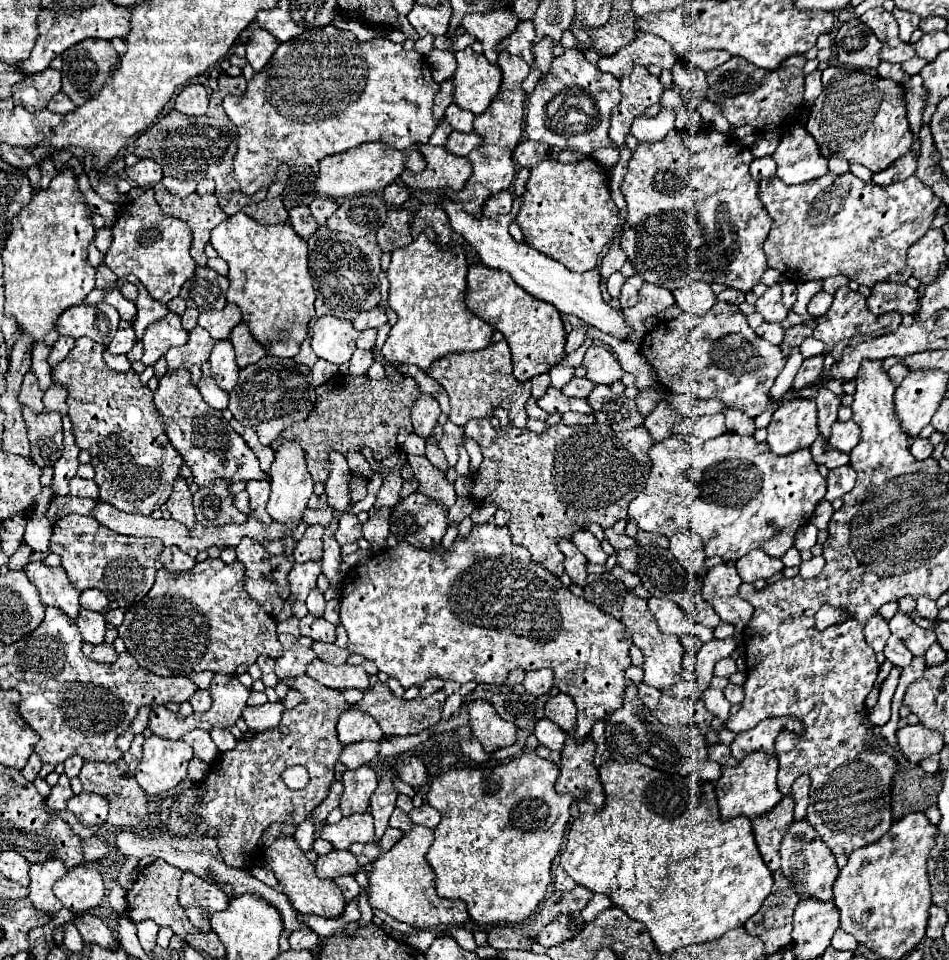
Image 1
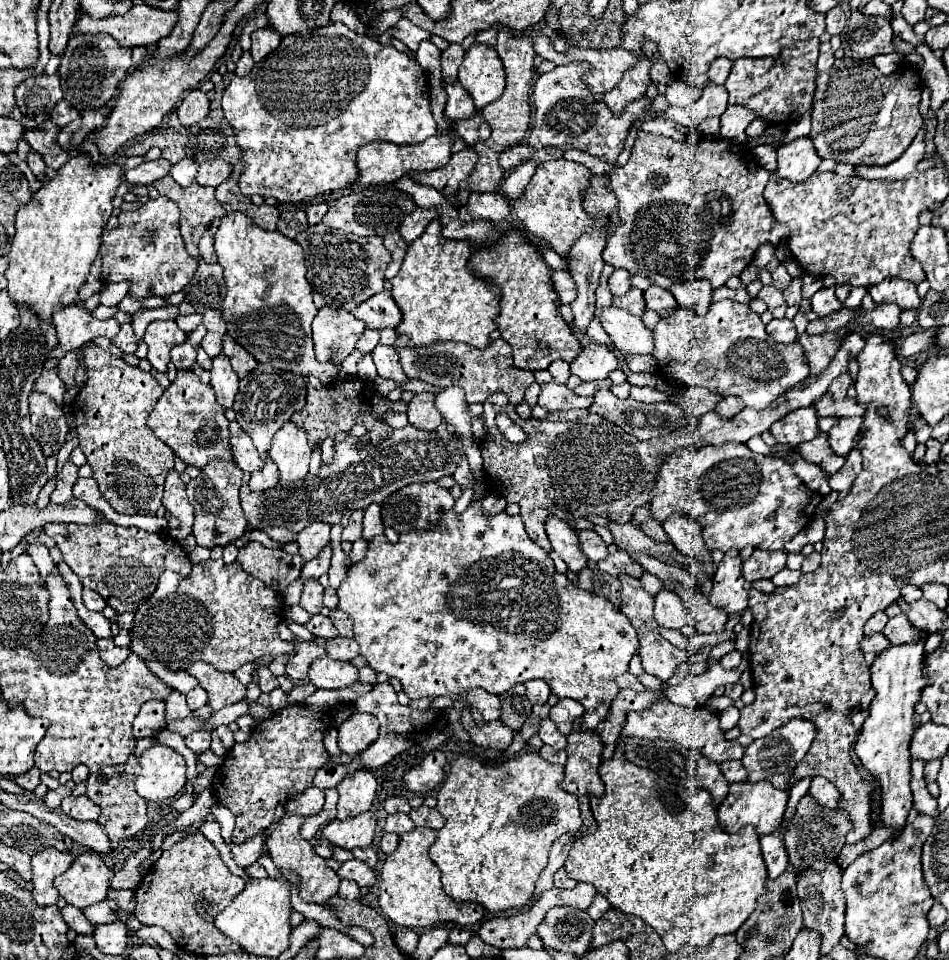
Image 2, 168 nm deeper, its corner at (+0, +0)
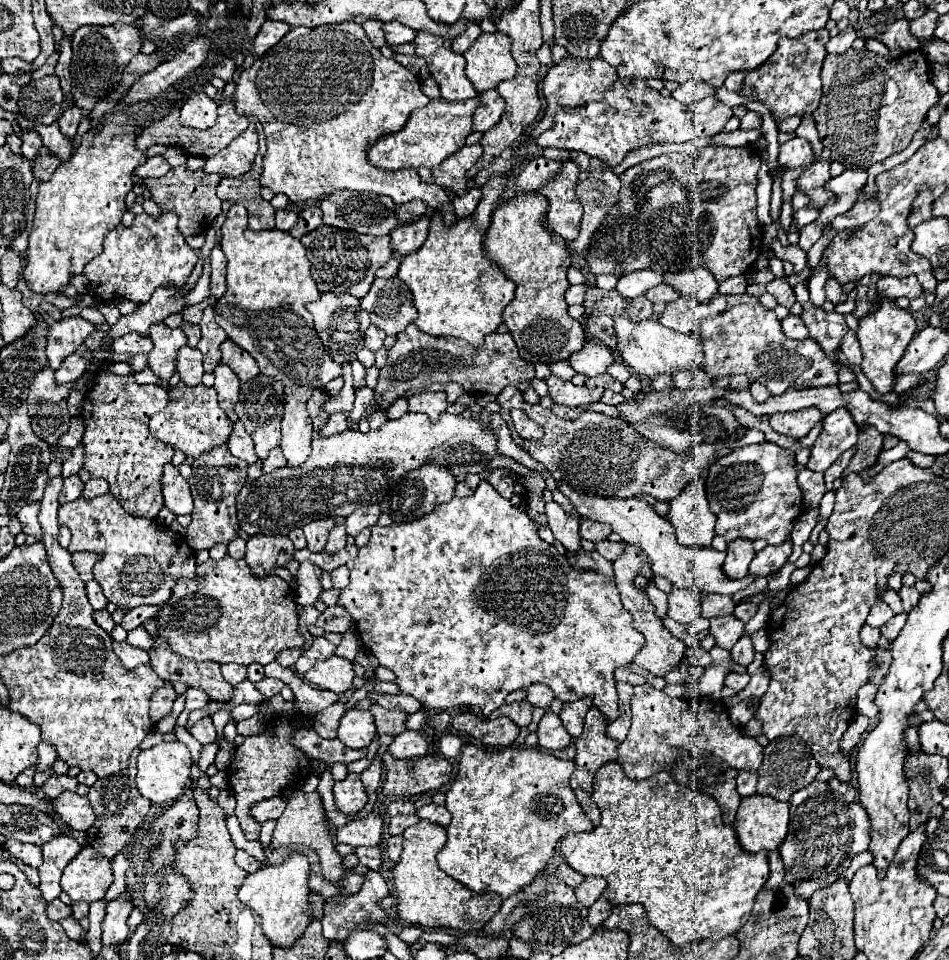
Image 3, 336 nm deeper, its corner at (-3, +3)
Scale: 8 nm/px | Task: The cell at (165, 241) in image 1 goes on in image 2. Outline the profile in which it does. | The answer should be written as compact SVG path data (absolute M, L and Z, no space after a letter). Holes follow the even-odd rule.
M167 197L149 199L133 211L119 213L119 225L103 235L103 281L131 281L133 297L169 297L181 291L195 275L197 261L187 253L179 233L179 209Z

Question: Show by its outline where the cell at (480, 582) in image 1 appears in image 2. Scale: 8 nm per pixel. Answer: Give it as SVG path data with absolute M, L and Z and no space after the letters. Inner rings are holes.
M475 501L473 505L469 505L459 517L453 511L449 511L445 515L445 521L437 529L401 535L395 545L389 543L385 535L379 539L375 537L375 541L369 541L365 559L349 567L347 577L341 581L341 587L337 589L337 595L339 595L339 609L345 611L353 621L353 639L359 643L361 655L377 673L383 671L389 677L397 677L403 685L403 691L411 699L421 699L425 695L435 699L439 695L457 695L457 693L461 695L461 699L465 699L465 693L475 687L481 687L487 693L499 695L517 683L525 683L529 679L543 679L551 687L551 693L555 693L557 697L575 699L585 707L581 729L595 729L597 723L605 719L605 715L609 713L611 701L619 693L619 685L615 677L627 673L629 661L639 649L637 631L631 627L629 619L621 611L617 611L605 597L587 593L577 585L573 585L565 575L557 573L553 559L527 537L525 525L519 515L509 517L507 513L499 513L489 517L481 511L481 501Z

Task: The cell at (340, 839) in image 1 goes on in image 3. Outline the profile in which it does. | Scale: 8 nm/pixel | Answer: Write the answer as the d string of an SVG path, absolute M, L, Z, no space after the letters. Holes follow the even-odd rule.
M372 812L364 818L350 820L342 828L338 828L336 830L336 842L350 844L354 848L358 848L358 846L378 846L380 838L382 838L382 826L384 826L384 822L382 822L380 814Z

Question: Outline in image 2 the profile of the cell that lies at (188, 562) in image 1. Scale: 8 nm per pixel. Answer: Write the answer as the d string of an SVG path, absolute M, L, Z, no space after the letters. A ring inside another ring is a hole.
M105 519L99 525L49 523L43 527L43 531L57 543L63 553L63 561L79 577L81 585L95 589L117 613L135 611L139 601L147 599L157 587L157 577L161 571L171 569L179 575L191 573L187 553L169 535L149 533L137 527L121 527Z

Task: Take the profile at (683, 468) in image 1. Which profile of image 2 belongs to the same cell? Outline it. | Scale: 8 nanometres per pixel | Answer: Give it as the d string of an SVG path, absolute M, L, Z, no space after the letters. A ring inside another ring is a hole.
M721 443L705 445L697 451L677 447L661 465L655 487L651 491L651 517L663 525L665 519L673 513L683 513L703 527L703 541L707 549L743 549L747 545L767 551L781 551L803 527L809 523L811 513L817 507L819 493L811 491L793 471L793 463L785 457L775 455L757 455L745 443Z

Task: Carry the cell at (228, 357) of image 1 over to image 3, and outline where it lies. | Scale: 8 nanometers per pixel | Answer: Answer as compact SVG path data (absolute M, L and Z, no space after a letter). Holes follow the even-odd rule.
M218 366L214 370L216 376L216 392L218 392L218 404L222 410L232 410L234 404L238 402L238 388L240 388L240 380L236 378L236 374L232 372L232 368L228 366Z

